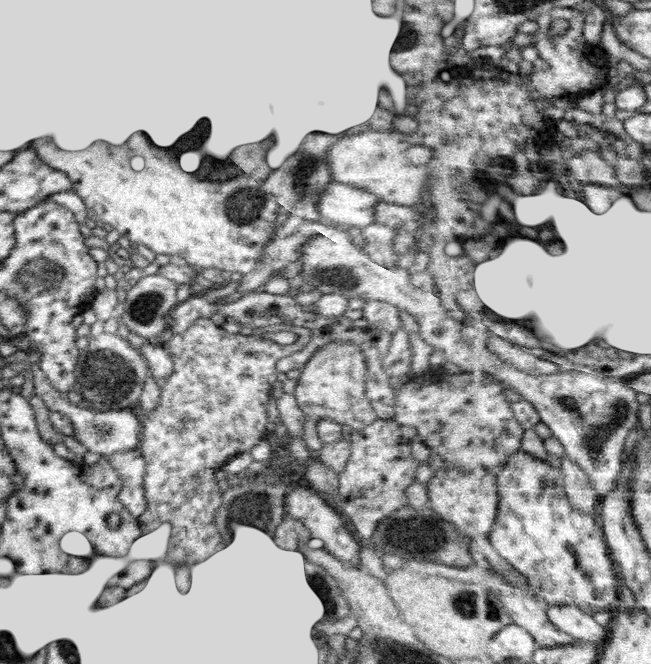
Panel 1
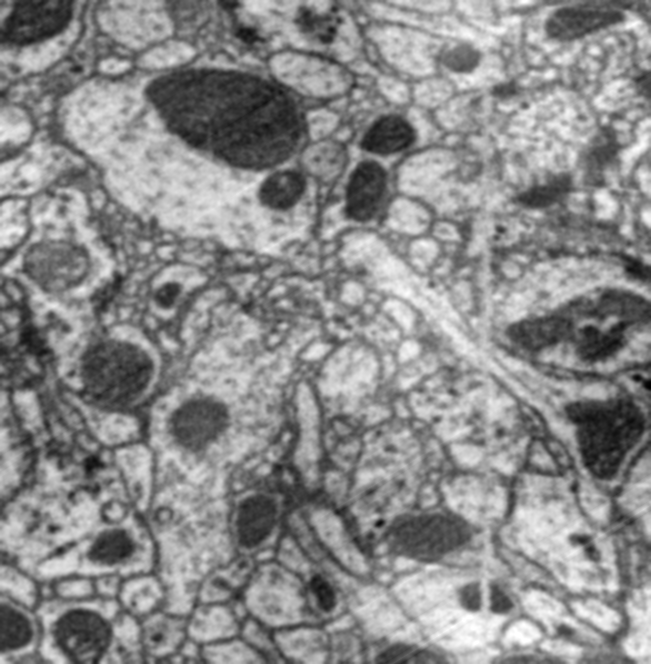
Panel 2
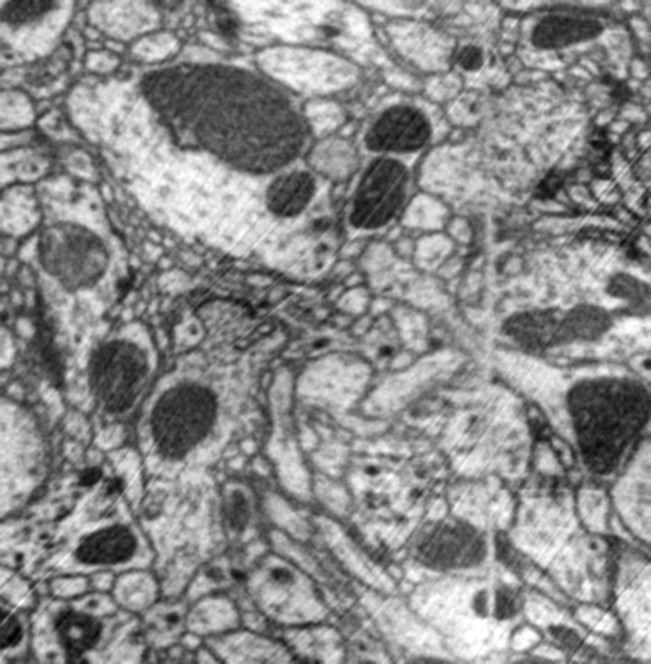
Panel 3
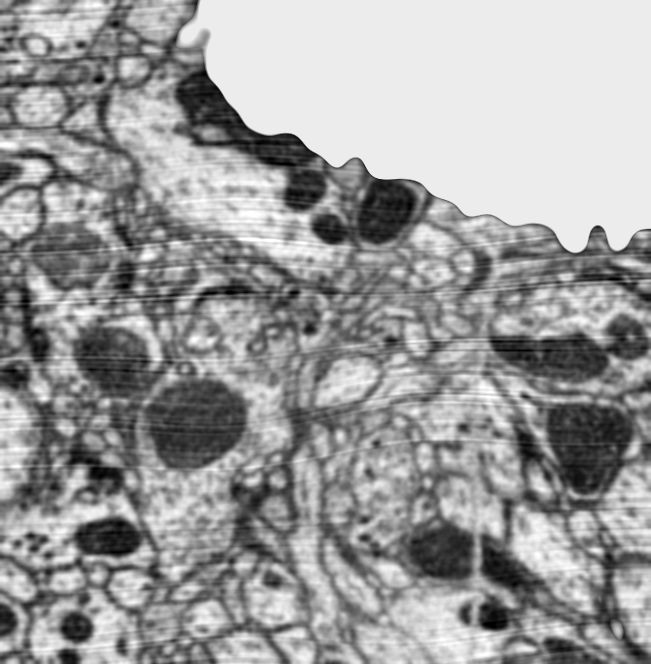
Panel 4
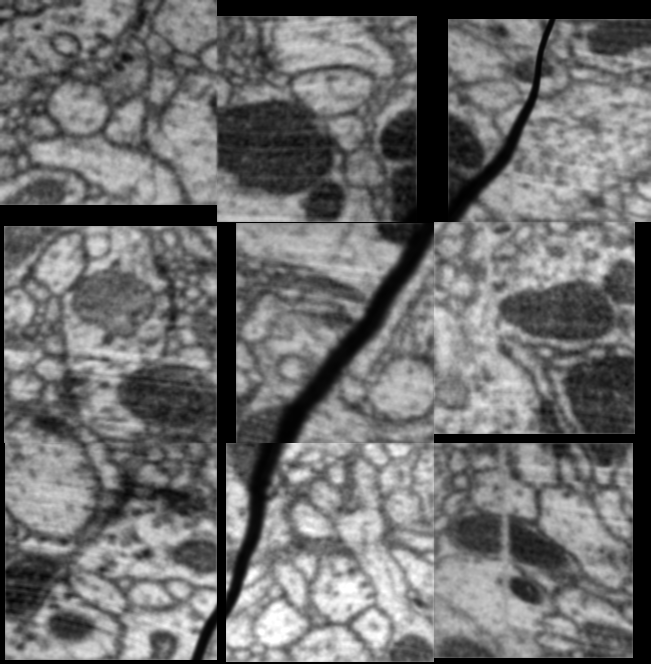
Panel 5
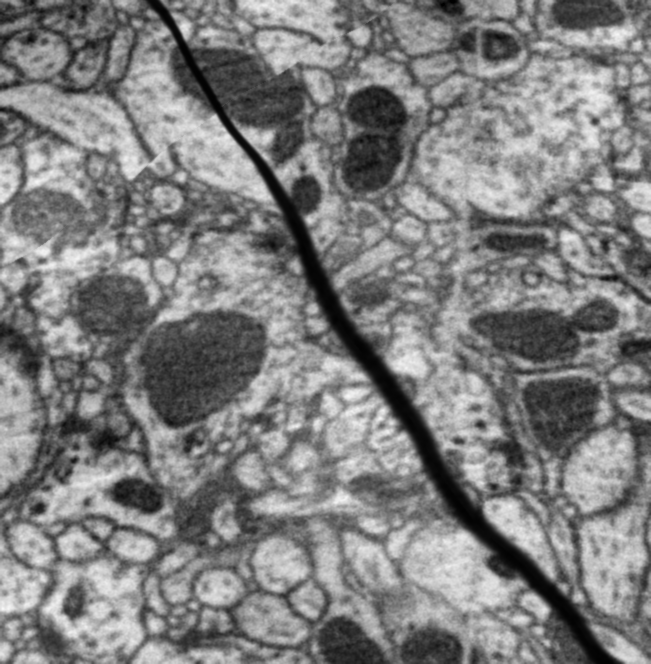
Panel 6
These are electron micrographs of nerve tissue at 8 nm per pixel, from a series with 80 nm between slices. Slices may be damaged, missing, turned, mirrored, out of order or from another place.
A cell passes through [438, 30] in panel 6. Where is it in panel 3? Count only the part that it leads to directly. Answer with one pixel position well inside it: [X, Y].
[430, 51]

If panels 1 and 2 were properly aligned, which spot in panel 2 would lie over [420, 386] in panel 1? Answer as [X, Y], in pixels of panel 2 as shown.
[430, 380]

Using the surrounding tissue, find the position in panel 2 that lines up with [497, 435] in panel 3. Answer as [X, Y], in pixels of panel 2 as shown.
[496, 434]

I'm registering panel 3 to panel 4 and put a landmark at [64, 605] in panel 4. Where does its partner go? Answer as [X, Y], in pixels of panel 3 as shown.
[72, 613]

